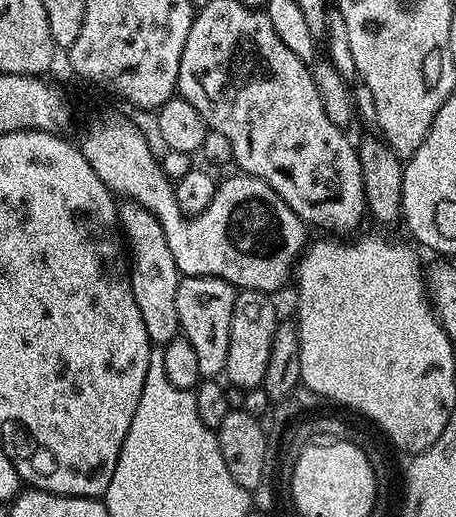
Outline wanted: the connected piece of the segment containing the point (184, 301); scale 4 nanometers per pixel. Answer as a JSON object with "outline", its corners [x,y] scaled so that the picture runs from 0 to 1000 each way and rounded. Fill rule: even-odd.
{"outline":[[[399,534],[384,569],[384,600],[393,600],[395,648],[406,650],[423,679],[423,704],[434,729],[476,731],[498,708],[498,662],[507,662],[507,607],[520,565],[511,551],[469,534]]]}

